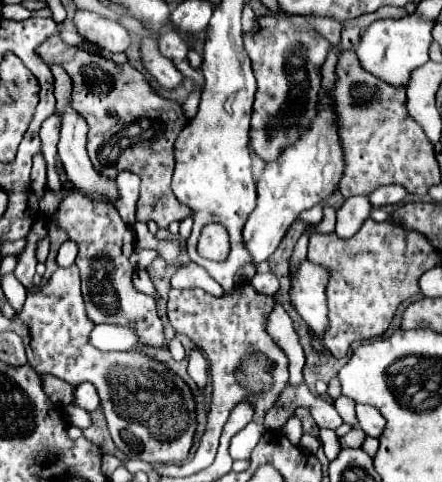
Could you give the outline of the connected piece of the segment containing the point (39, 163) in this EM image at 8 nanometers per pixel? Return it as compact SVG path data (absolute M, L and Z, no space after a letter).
M41 153L37 157L33 157L33 171L31 171L31 189L33 193L41 199L45 193L45 185L47 185L47 173L45 173L45 159L41 157Z

